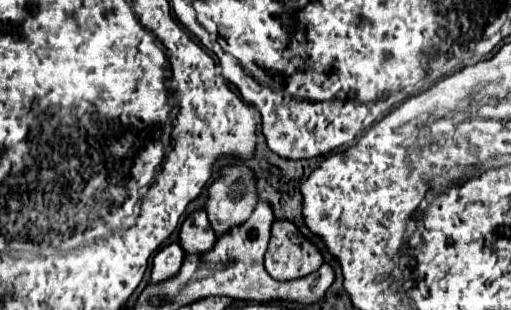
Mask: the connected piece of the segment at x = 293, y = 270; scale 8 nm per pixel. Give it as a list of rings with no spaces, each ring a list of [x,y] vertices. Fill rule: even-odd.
[[[275,221],[271,233],[273,233],[271,243],[265,251],[265,269],[273,279],[277,281],[301,279],[323,265],[319,249],[307,239],[303,241],[297,239],[301,235],[293,223]]]

